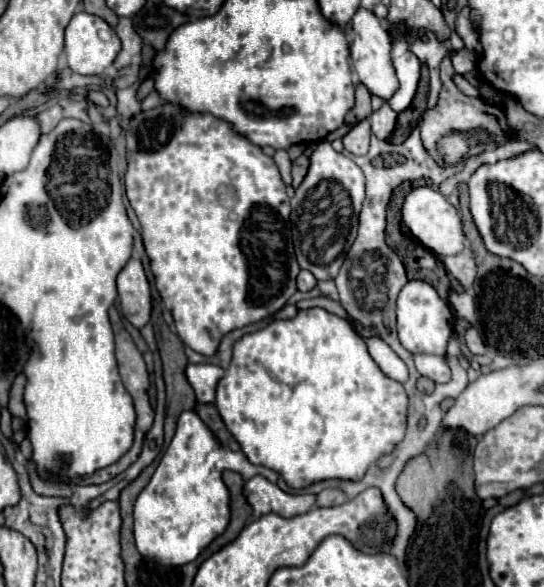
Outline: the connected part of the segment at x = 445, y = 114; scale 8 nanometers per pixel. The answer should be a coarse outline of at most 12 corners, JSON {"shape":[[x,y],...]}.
{"shape":[[451,58],[441,60],[443,90],[423,114],[421,138],[481,132],[471,154],[517,140],[499,106],[471,98],[453,82]]}

